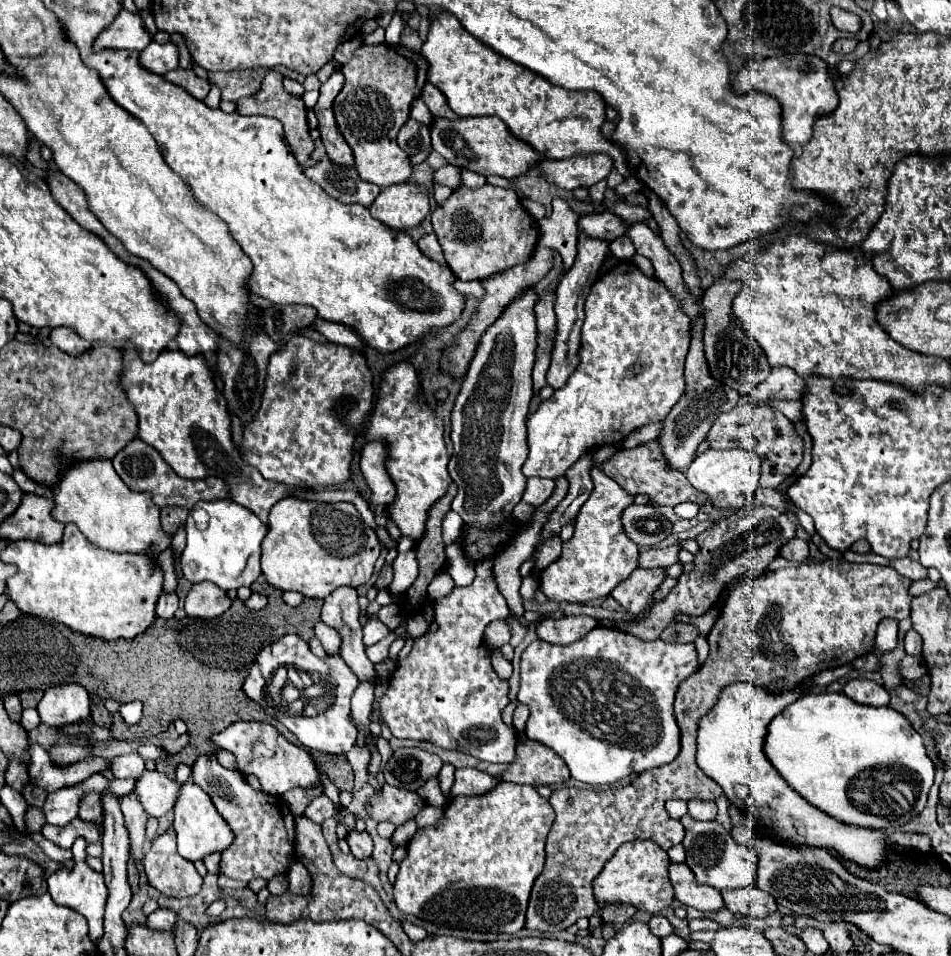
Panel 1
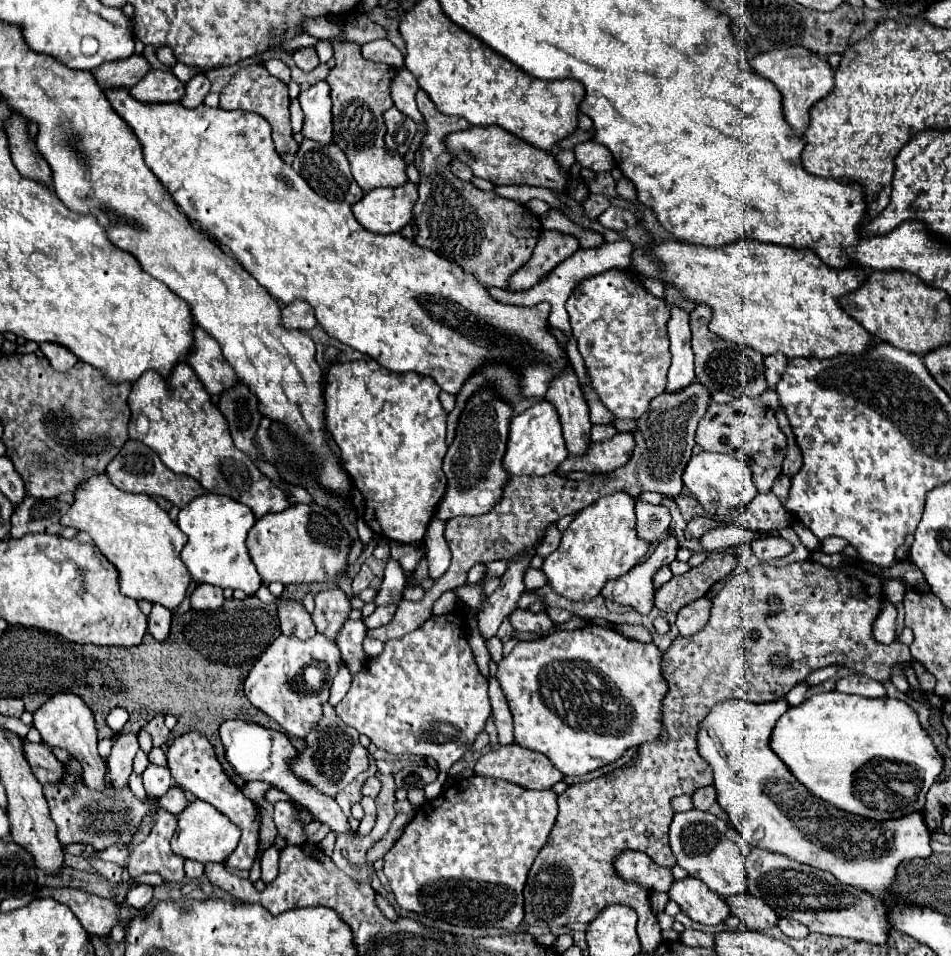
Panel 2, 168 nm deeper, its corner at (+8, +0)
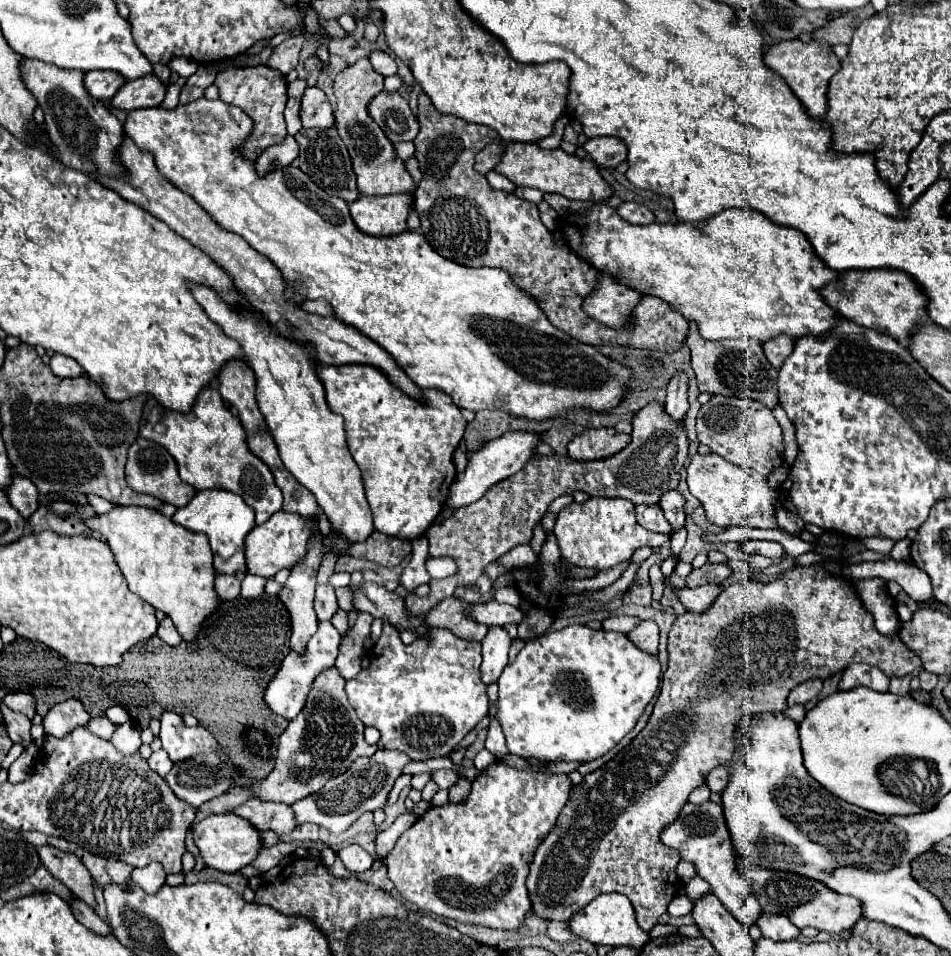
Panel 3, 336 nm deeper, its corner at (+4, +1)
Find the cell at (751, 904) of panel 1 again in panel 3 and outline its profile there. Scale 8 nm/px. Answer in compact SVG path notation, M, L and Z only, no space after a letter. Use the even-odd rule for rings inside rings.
M763 912L757 918L757 926L759 926L761 934L771 940L793 940L799 936L799 928L795 924L791 924L791 920L787 920L787 916L781 916L781 914Z

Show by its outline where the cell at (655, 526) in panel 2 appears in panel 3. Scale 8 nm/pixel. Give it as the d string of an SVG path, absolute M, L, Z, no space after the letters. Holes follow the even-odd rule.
M639 504L635 510L637 510L637 520L643 528L661 534L671 534L671 526L667 526L667 520L659 504Z

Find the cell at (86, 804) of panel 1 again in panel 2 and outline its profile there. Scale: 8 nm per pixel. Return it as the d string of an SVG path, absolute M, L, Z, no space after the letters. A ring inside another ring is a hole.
M23 737L23 755L27 757L33 775L39 779L39 783L55 783L55 777L63 777L65 767L57 757L47 749L45 743L31 743L27 737Z

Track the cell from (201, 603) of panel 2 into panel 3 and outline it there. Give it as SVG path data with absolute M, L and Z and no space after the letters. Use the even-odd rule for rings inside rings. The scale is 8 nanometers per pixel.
M215 576L215 592L219 596L219 600L235 600L239 596L241 590L241 582L233 576Z

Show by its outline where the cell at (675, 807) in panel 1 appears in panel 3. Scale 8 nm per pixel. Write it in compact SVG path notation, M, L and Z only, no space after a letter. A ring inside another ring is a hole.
M703 784L703 786L699 786L699 788L695 788L691 794L689 794L689 804L693 804L693 806L699 806L699 804L705 804L707 800L709 800L709 788Z

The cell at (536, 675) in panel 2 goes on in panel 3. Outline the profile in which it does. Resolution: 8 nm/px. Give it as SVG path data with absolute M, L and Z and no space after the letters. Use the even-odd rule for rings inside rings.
M573 624L527 640L515 662L507 664L497 680L497 718L503 728L507 748L511 754L537 758L541 762L593 762L617 746L621 738L633 730L635 722L657 694L659 676L659 656L639 650L625 634L619 632L591 630L583 624Z

